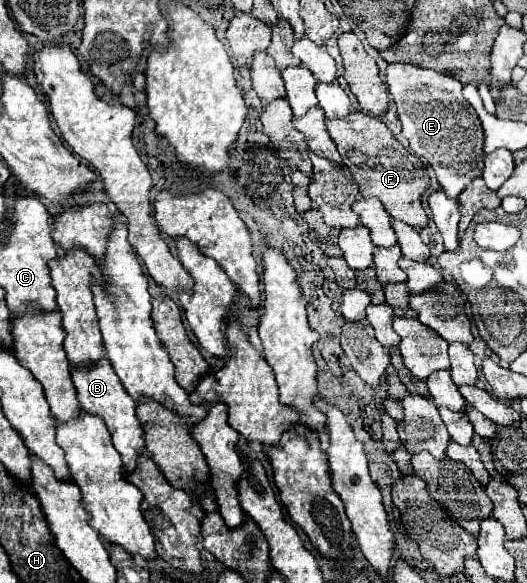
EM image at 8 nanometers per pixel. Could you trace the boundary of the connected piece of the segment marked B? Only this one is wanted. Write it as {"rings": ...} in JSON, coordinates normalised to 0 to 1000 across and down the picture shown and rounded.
{"rings":[[[195,614],[180,631],[135,631],[139,638],[139,659],[146,666],[146,686],[154,693],[154,703],[180,710],[188,717],[195,717],[214,765],[222,768],[222,775],[233,786],[237,796],[237,810],[252,810],[256,796],[264,796],[264,782],[279,779],[275,772],[275,741],[256,714],[256,690],[252,683],[237,672],[230,652],[222,648],[222,642],[214,638],[214,628],[207,624],[203,614]]]}

